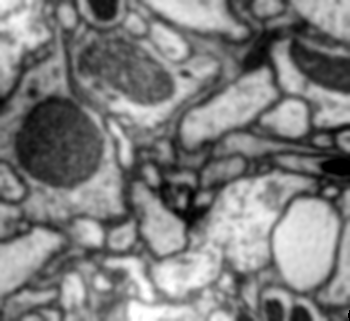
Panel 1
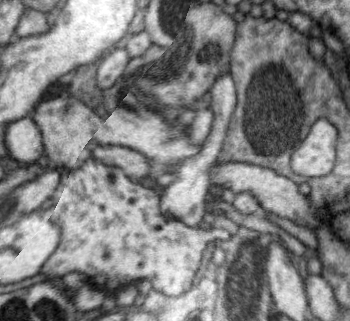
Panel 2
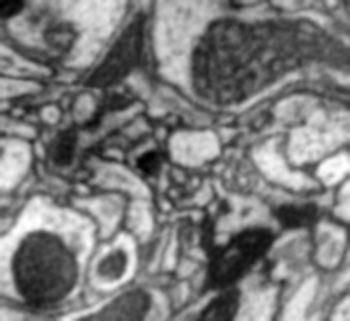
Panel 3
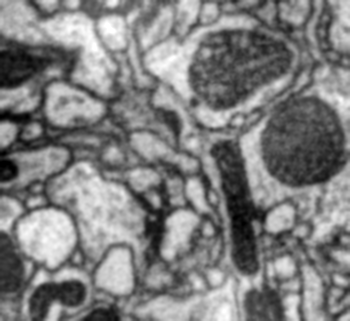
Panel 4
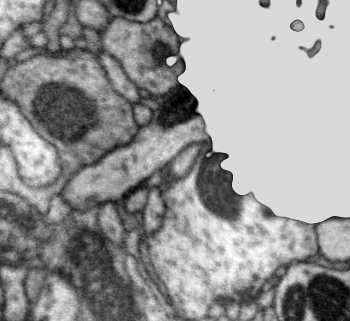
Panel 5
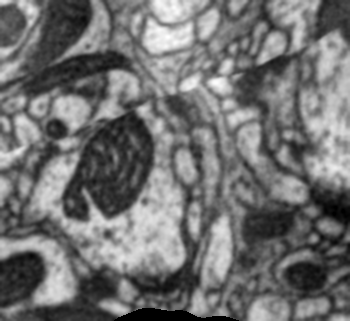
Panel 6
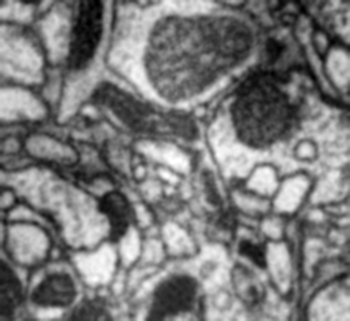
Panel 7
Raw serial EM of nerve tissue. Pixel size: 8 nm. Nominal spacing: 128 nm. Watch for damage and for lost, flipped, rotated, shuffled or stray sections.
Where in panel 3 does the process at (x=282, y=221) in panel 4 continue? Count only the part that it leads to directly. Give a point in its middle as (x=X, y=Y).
(x=330, y=172)

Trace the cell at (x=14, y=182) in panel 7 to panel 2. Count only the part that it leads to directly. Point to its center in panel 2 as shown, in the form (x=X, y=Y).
(x=115, y=227)

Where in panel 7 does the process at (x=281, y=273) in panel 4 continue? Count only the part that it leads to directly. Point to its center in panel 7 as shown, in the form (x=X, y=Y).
(x=272, y=227)

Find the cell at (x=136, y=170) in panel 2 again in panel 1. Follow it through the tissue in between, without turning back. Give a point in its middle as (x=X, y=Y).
(x=217, y=174)

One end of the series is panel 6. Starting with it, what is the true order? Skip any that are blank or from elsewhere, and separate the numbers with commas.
6, 5, 2, 1, 4, 7, 3

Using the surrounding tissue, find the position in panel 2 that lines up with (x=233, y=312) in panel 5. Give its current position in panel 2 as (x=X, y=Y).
(x=132, y=298)

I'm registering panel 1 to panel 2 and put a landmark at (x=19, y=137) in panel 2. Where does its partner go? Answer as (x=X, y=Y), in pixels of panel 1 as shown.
(x=285, y=117)

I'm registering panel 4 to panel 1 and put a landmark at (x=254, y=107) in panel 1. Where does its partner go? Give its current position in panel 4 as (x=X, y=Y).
(x=108, y=99)

